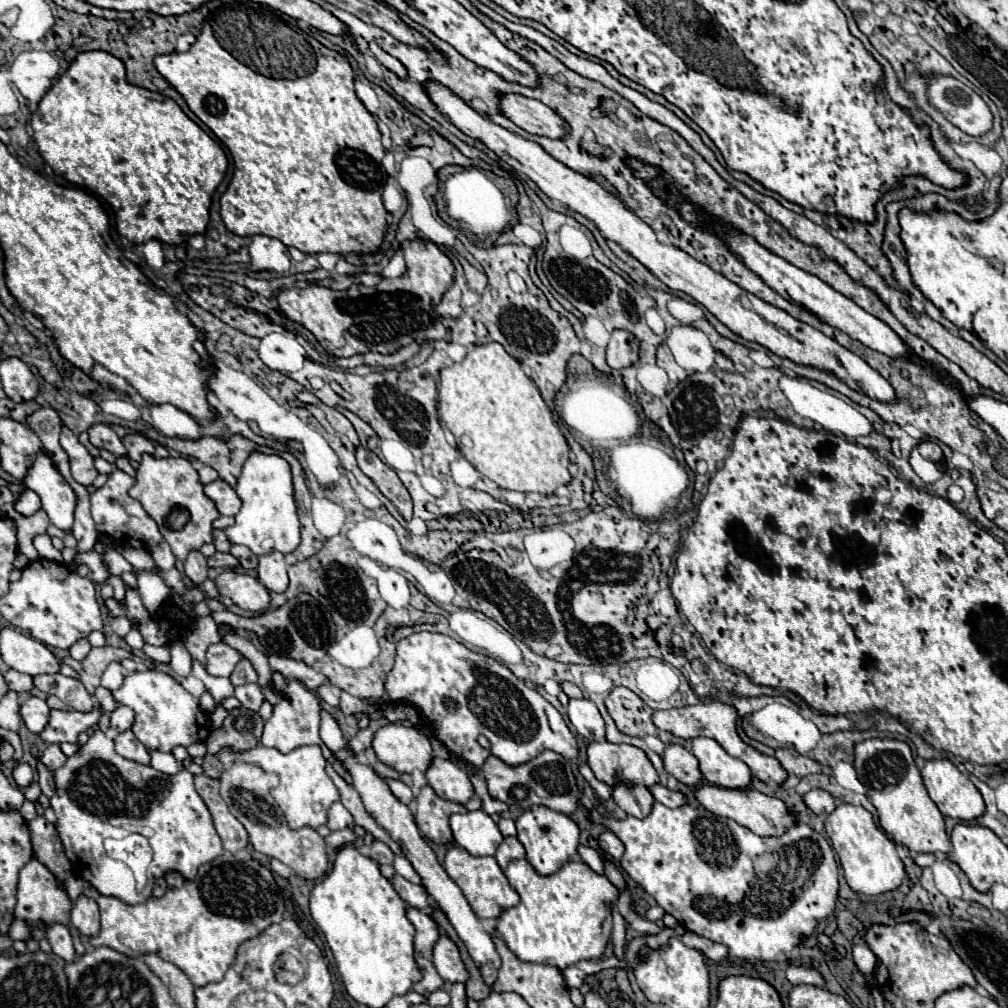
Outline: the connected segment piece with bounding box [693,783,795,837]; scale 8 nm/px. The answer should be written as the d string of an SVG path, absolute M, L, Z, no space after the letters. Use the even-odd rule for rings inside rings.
M699 785L695 789L695 799L713 815L721 815L721 817L729 817L735 819L739 825L749 827L753 833L761 835L761 837L777 837L783 835L783 831L793 825L795 817L791 815L789 807L775 799L775 797L767 797L755 789L725 789L725 787L717 787L717 785Z

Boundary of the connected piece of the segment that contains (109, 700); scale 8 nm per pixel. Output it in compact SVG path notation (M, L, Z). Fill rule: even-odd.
M97 687L97 689L95 689L95 699L97 699L99 709L101 709L103 713L111 713L111 711L115 711L115 707L117 707L111 691L105 689L105 687Z

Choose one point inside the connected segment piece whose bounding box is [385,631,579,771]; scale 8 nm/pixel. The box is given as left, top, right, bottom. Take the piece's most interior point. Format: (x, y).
(464, 694)

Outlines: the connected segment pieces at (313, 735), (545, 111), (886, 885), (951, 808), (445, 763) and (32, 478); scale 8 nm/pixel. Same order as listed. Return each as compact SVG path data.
M289 681L285 693L289 699L279 699L279 703L273 707L273 717L265 723L265 729L261 735L261 745L277 749L279 753L289 753L289 751L303 747L303 745L319 745L323 749L323 757L331 759L331 751L327 749L327 745L319 737L321 705L319 705L315 693L311 693L299 681Z
M501 95L501 111L503 111L503 115L507 115L515 125L525 129L527 133L545 135L549 139L563 139L567 135L565 121L555 111L551 111L547 105L543 105L541 101L527 99L523 95Z
M841 803L825 821L825 831L831 839L835 853L839 855L843 875L849 887L857 893L879 895L897 889L905 879L903 861L895 851L895 843L887 839L887 835L873 823L873 817L861 805Z
M927 761L921 769L929 797L935 801L939 811L947 817L973 821L985 811L983 797L977 787L949 761Z
M435 757L429 765L429 769L425 771L425 777L441 799L467 803L475 795L469 775L461 767L451 763L449 759Z
M41 453L37 455L35 463L29 467L25 485L27 489L39 495L51 523L63 529L65 533L71 533L73 513L77 507L77 495L45 455Z

